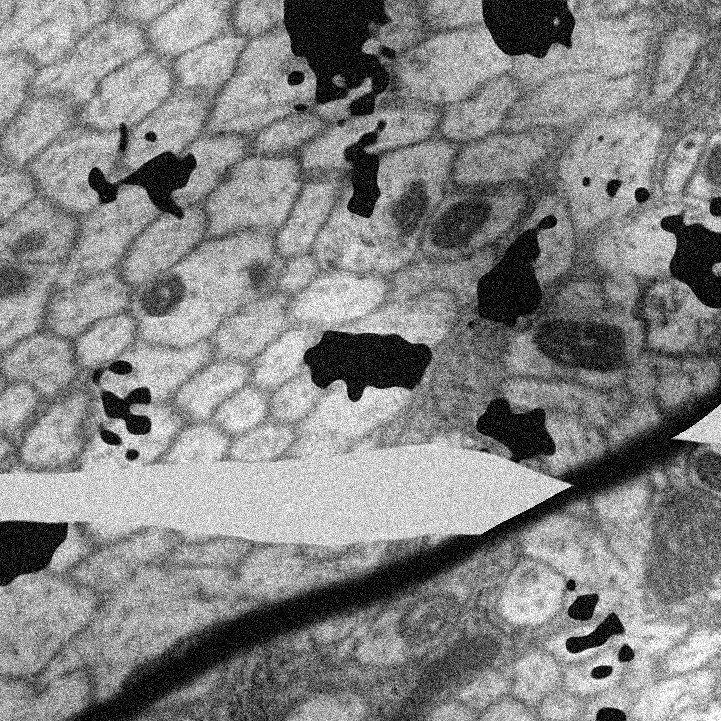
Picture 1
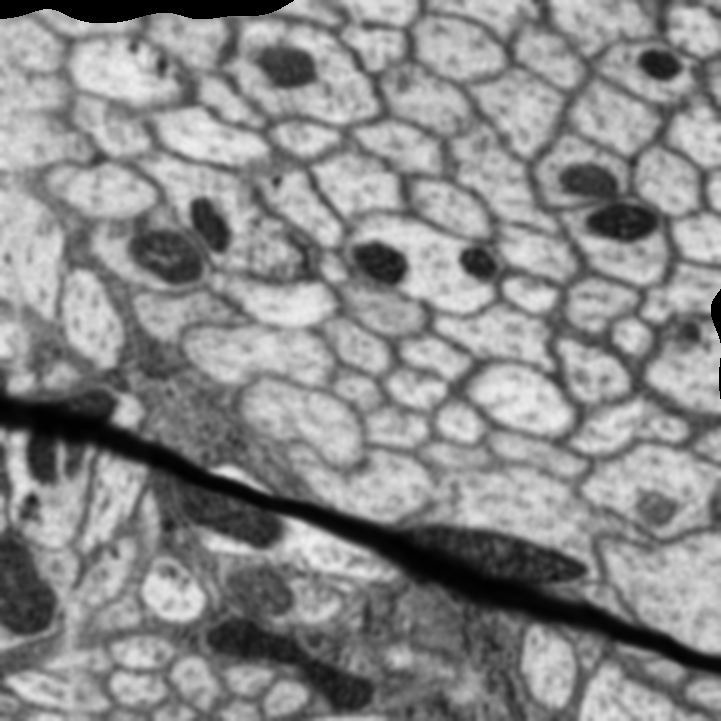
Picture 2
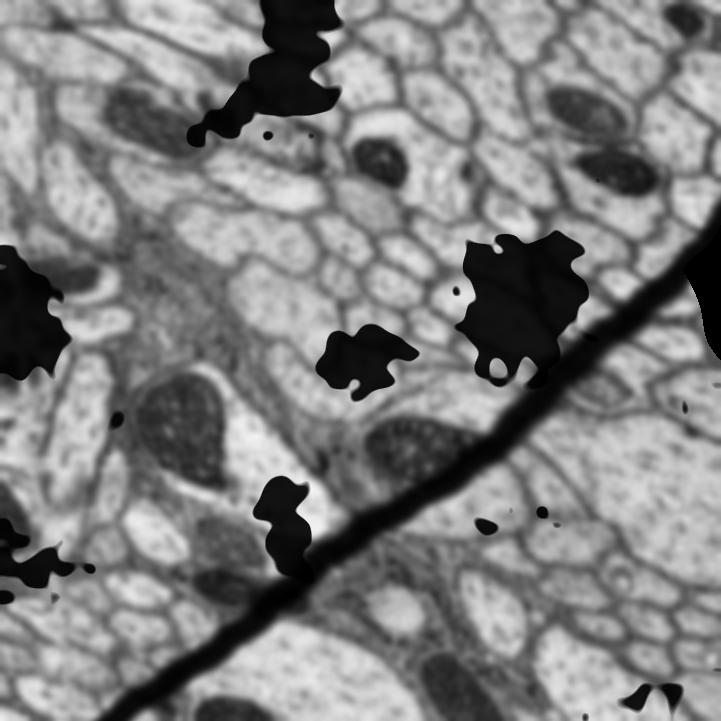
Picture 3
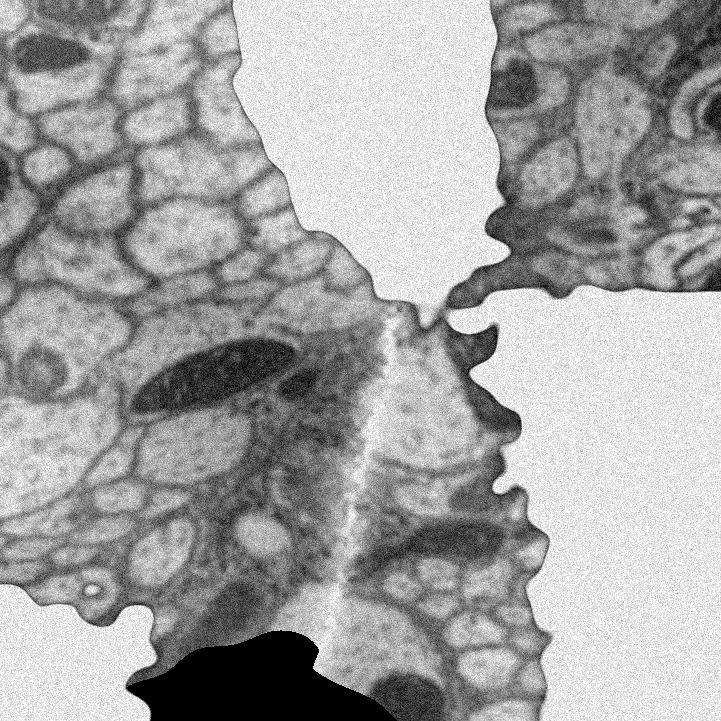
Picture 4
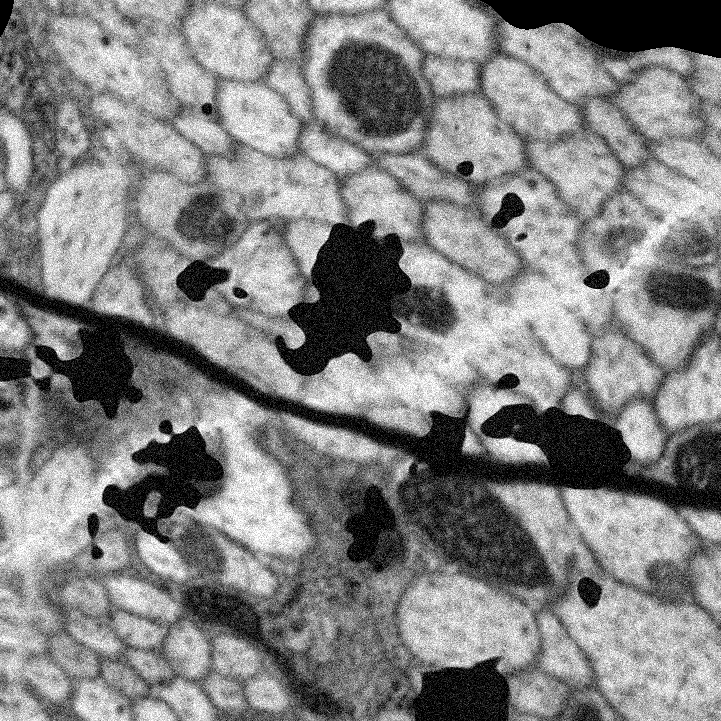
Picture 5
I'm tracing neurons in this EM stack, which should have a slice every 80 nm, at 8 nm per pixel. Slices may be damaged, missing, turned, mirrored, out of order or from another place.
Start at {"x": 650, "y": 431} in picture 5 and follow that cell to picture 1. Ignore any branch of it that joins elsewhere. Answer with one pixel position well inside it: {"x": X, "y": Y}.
{"x": 14, "y": 405}

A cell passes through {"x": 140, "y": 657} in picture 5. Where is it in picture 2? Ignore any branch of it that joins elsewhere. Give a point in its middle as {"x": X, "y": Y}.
{"x": 173, "y": 712}

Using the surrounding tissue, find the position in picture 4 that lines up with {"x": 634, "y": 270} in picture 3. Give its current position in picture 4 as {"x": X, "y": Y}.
{"x": 23, "y": 148}

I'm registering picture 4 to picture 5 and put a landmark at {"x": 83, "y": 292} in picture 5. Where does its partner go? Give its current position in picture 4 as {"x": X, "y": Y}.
{"x": 588, "y": 173}

